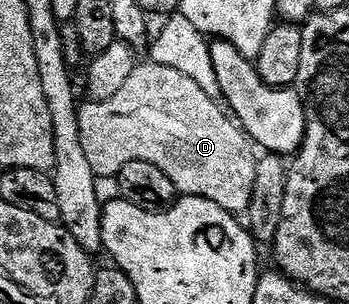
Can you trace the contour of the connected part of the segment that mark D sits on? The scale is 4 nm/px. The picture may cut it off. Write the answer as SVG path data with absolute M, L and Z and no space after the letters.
M141 62L115 98L88 103L80 105L79 130L96 176L116 176L127 162L151 162L175 182L178 193L207 198L234 214L247 212L259 159L255 145L236 119L187 74Z

